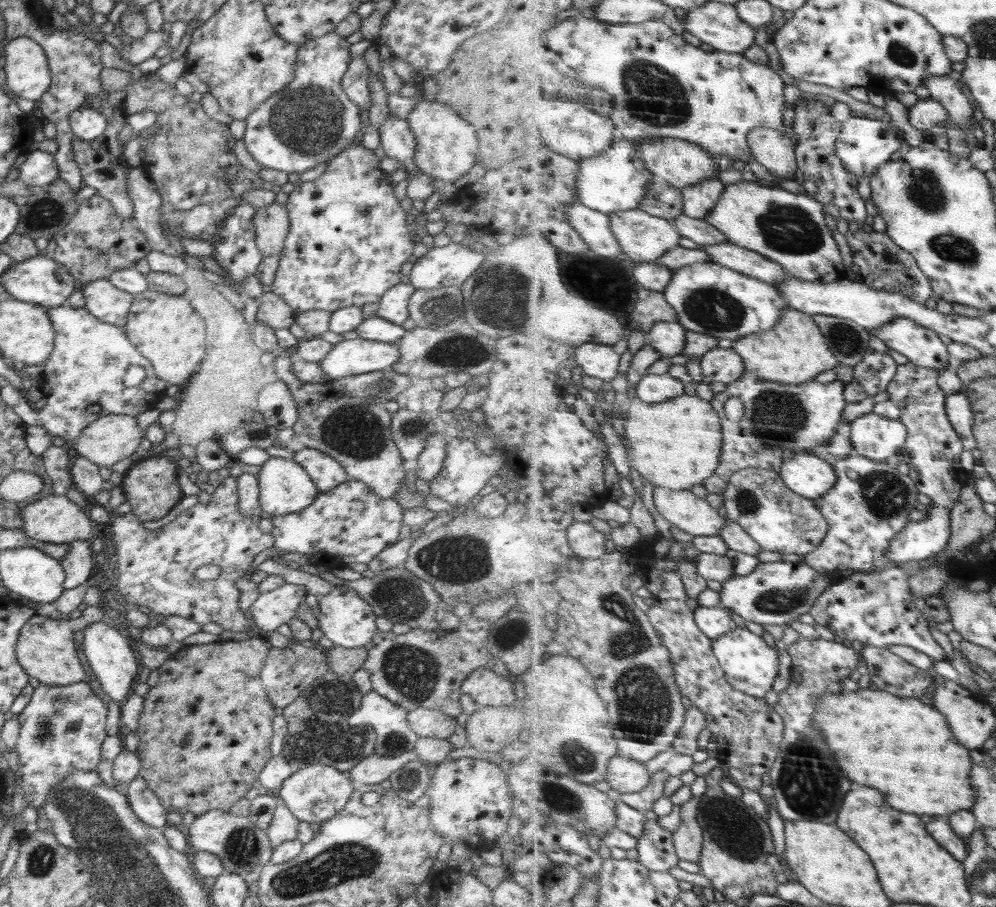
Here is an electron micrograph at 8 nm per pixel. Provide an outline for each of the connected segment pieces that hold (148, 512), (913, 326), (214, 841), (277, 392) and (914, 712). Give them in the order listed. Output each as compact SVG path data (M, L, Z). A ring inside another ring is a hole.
M169 452L162 457L140 459L124 473L120 487L126 495L132 512L142 522L164 518L184 498L178 482L180 468L175 461L179 454L177 452Z
M898 317L879 329L869 331L872 335L882 339L888 347L907 356L914 364L935 368L939 370L941 374L948 370L950 366L954 366L951 362L949 344L946 344L944 340L940 339L941 334L937 330L924 326L915 320Z
M212 809L195 817L188 827L188 840L193 850L215 854L223 864L225 872L244 877L249 872L260 872L271 860L274 848L271 847L266 829L258 828L248 817L230 811Z
M276 380L265 385L257 396L258 420L268 427L279 431L293 428L299 420L295 400L288 385L283 380Z
M881 689L824 696L815 724L828 736L844 773L864 786L880 788L894 808L938 817L973 810L978 803L979 792L971 780L976 766L972 750L958 739L948 717L929 700L904 698Z

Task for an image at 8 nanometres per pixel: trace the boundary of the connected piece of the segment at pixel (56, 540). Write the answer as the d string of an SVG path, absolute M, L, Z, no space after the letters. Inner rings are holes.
M48 495L27 504L21 510L22 526L26 536L34 540L54 544L70 544L73 540L88 541L93 535L94 521L84 513L82 507L70 501L66 495Z

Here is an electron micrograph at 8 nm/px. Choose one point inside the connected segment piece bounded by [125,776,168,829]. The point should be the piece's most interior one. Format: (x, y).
(142, 799)

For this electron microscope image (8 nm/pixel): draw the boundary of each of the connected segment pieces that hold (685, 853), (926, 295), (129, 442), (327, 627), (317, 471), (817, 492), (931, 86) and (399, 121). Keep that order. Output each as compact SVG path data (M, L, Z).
M694 796L688 804L683 804L683 823L675 830L675 845L680 858L697 863L705 845L705 834L698 818L700 803L701 797Z
M848 231L846 237L853 252L854 264L860 266L860 275L869 286L877 290L898 292L922 304L932 298L935 292L932 282L920 268L917 258L909 250L898 246L887 232Z
M108 415L98 418L96 422L88 424L80 436L69 445L76 455L83 456L99 467L111 467L118 460L128 458L140 448L141 440L145 438L137 422L137 418L127 415Z
M338 585L335 590L332 590L327 595L319 595L317 597L318 610L322 616L318 616L320 630L324 636L335 646L344 648L361 648L366 646L368 642L378 632L376 627L376 615L371 609L371 606L358 596L358 593L346 585Z
M305 446L298 450L294 453L293 459L308 473L316 488L322 492L330 491L350 479L337 460L312 447Z
M788 454L781 468L786 484L808 498L818 499L839 482L839 473L831 461L817 454Z
M930 75L925 86L932 92L930 98L939 100L949 110L951 118L969 131L974 120L974 105L970 103L970 94L963 85L962 80L956 80L948 76Z
M390 114L386 122L376 128L380 134L380 143L386 156L402 164L409 176L422 176L414 155L416 155L416 137L406 119Z

